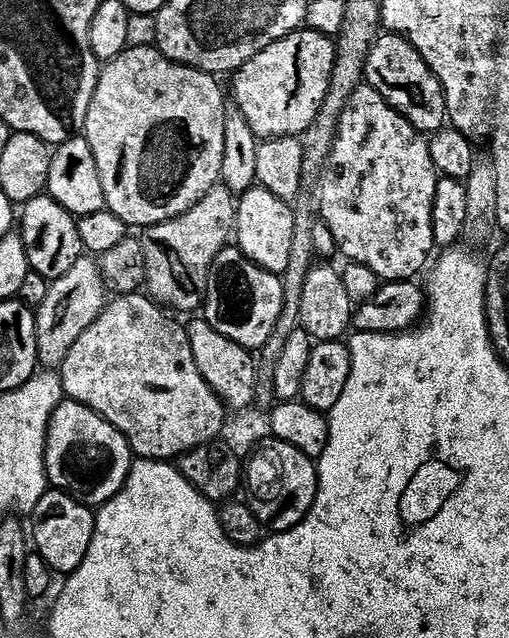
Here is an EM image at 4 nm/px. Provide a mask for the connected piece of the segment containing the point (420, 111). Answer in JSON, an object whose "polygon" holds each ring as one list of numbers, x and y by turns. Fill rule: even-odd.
{"polygon":[[381,34,369,48,363,77,364,83,373,87,387,102,387,106,394,108,421,134,433,134,439,128,435,121,429,120,437,108,437,102,439,106,439,94,437,98,437,76,429,69,428,62,430,61,403,36]]}

